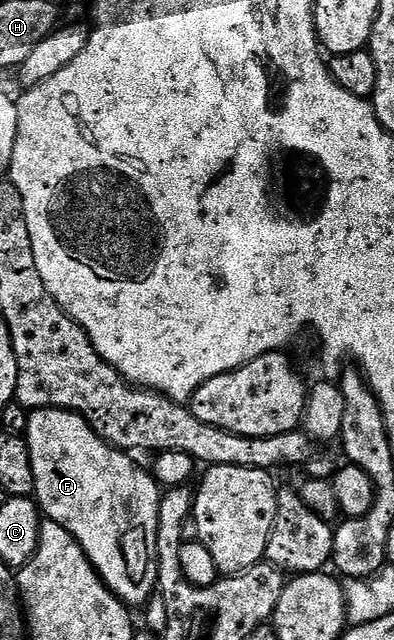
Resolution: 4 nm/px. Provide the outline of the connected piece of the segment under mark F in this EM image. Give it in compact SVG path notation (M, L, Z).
M35 409L30 412L29 426L24 434L29 450L31 451L31 467L35 471L35 500L44 516L48 520L59 523L71 531L71 535L83 547L89 562L97 569L97 573L105 581L105 586L112 593L124 601L130 607L144 606L149 598L153 596L158 588L157 584L157 528L159 527L159 503L161 502L162 486L158 485L153 478L152 472L148 468L140 469L132 461L130 454L124 449L116 449L114 445L109 444L105 438L98 435L94 429L85 422L85 418L73 413L69 409Z

